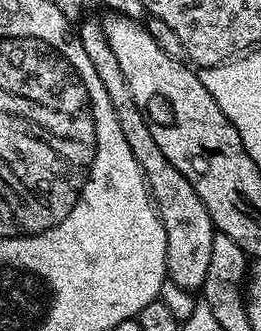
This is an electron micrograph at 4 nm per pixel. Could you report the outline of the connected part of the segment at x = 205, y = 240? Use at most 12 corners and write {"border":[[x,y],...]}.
{"border":[[101,19],[75,34],[143,169],[167,237],[168,282],[205,285],[215,228],[163,157]]}

